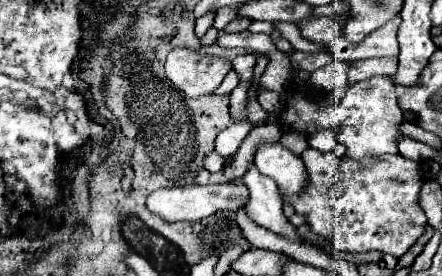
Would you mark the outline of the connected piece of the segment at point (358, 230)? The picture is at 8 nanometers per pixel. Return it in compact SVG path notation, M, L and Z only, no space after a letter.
M308 148L300 158L308 170L308 190L300 196L282 194L282 198L290 202L296 212L306 214L312 232L328 238L336 250L380 250L400 258L418 240L418 234L424 232L426 216L418 206L418 192L426 176L418 162L398 156L364 168L346 156L338 160L332 152L322 154L314 148Z

